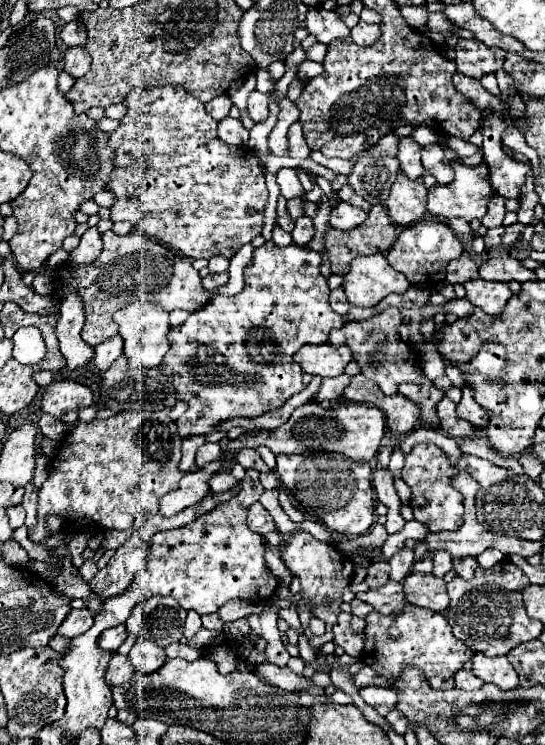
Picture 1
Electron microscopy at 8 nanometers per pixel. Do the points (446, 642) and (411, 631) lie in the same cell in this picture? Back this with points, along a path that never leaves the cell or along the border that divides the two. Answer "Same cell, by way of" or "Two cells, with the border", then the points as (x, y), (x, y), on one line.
Same cell, by way of (431, 646)

